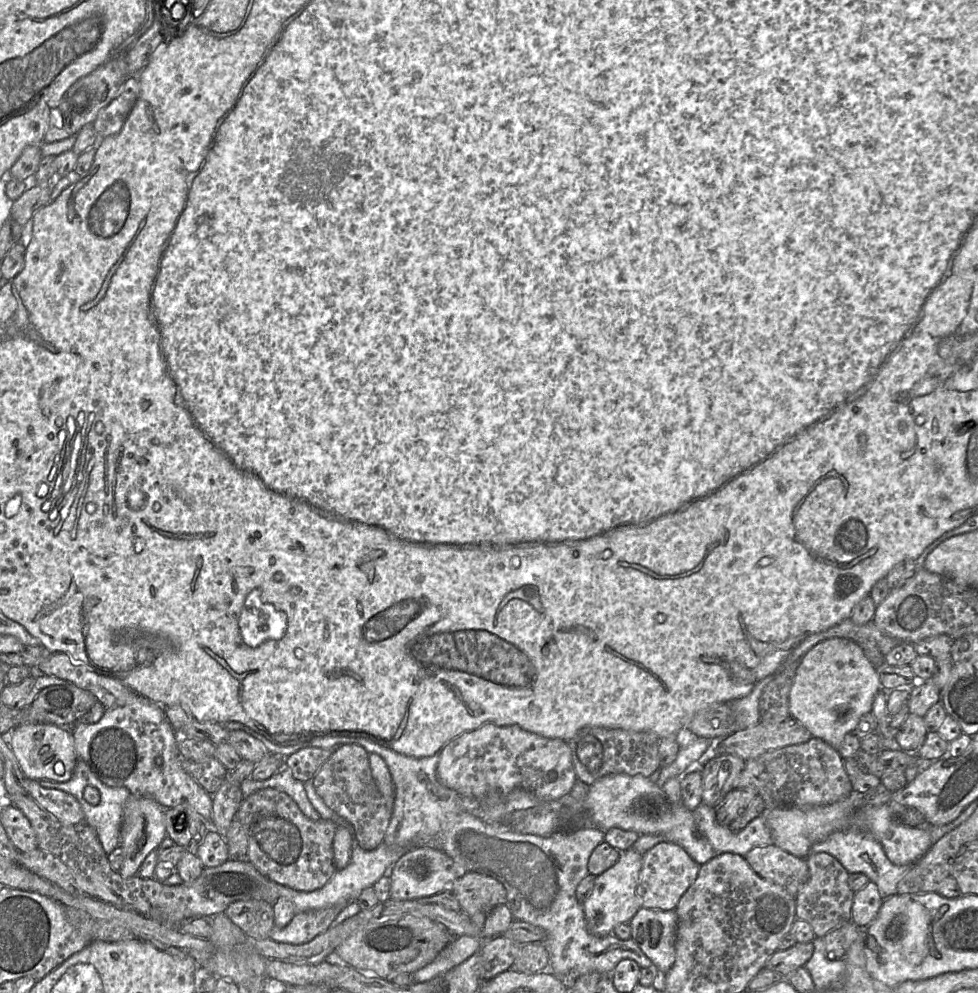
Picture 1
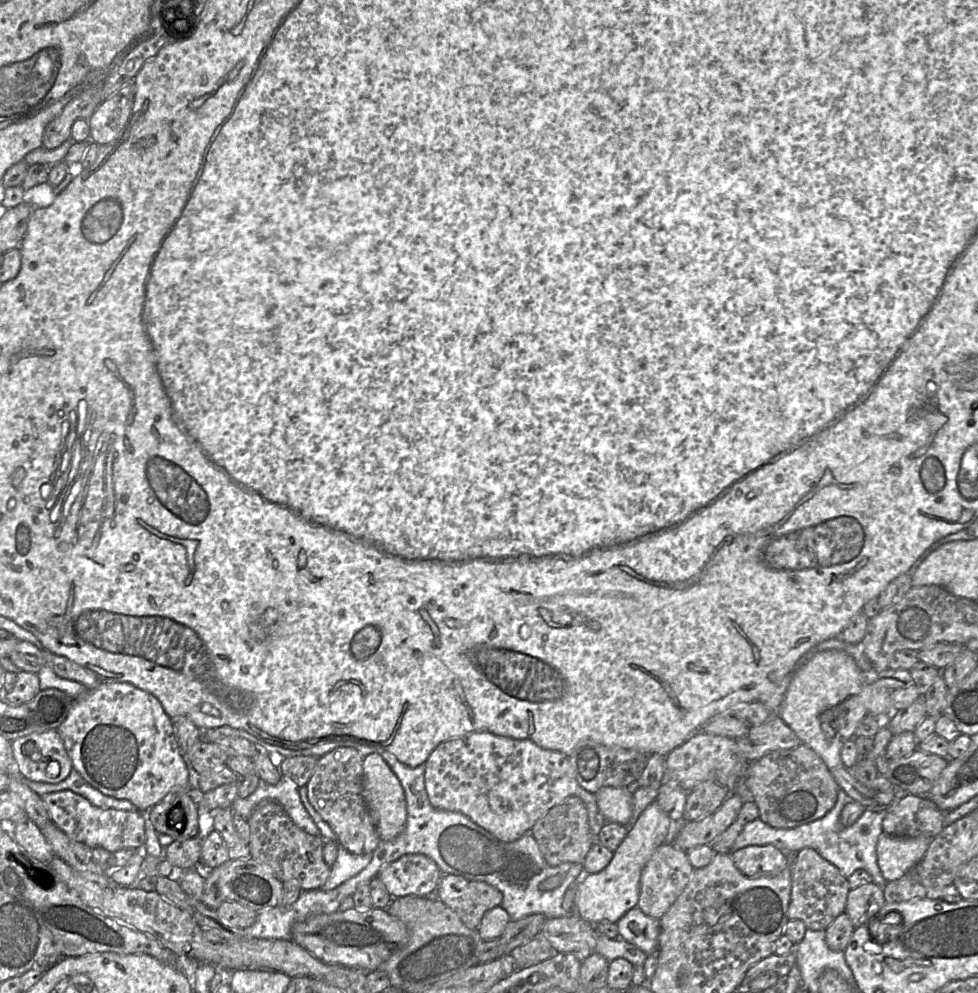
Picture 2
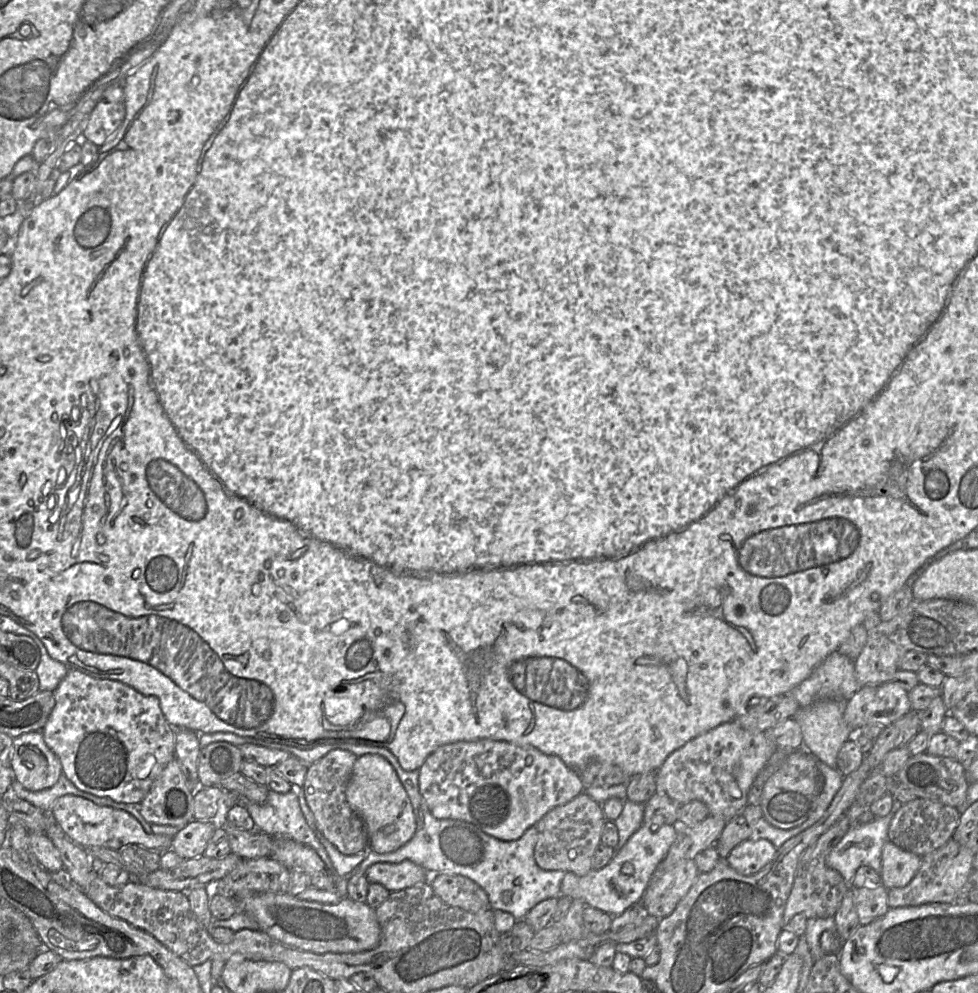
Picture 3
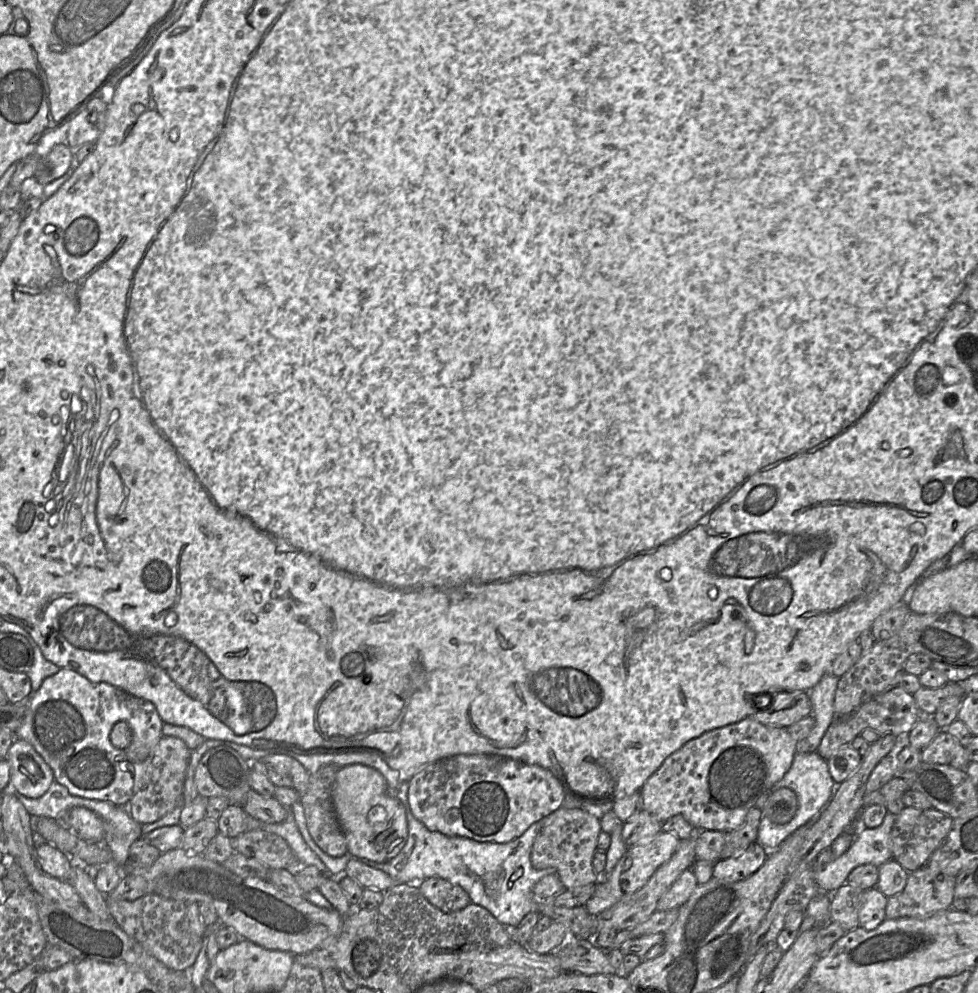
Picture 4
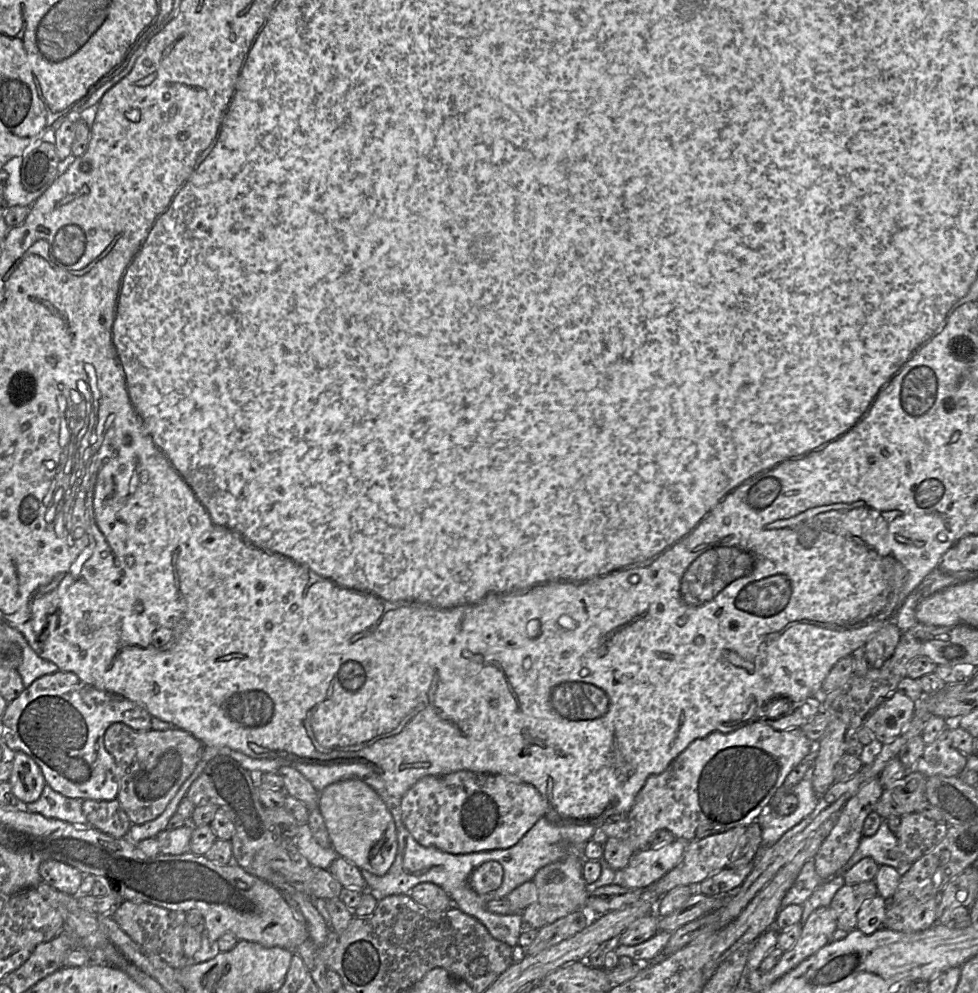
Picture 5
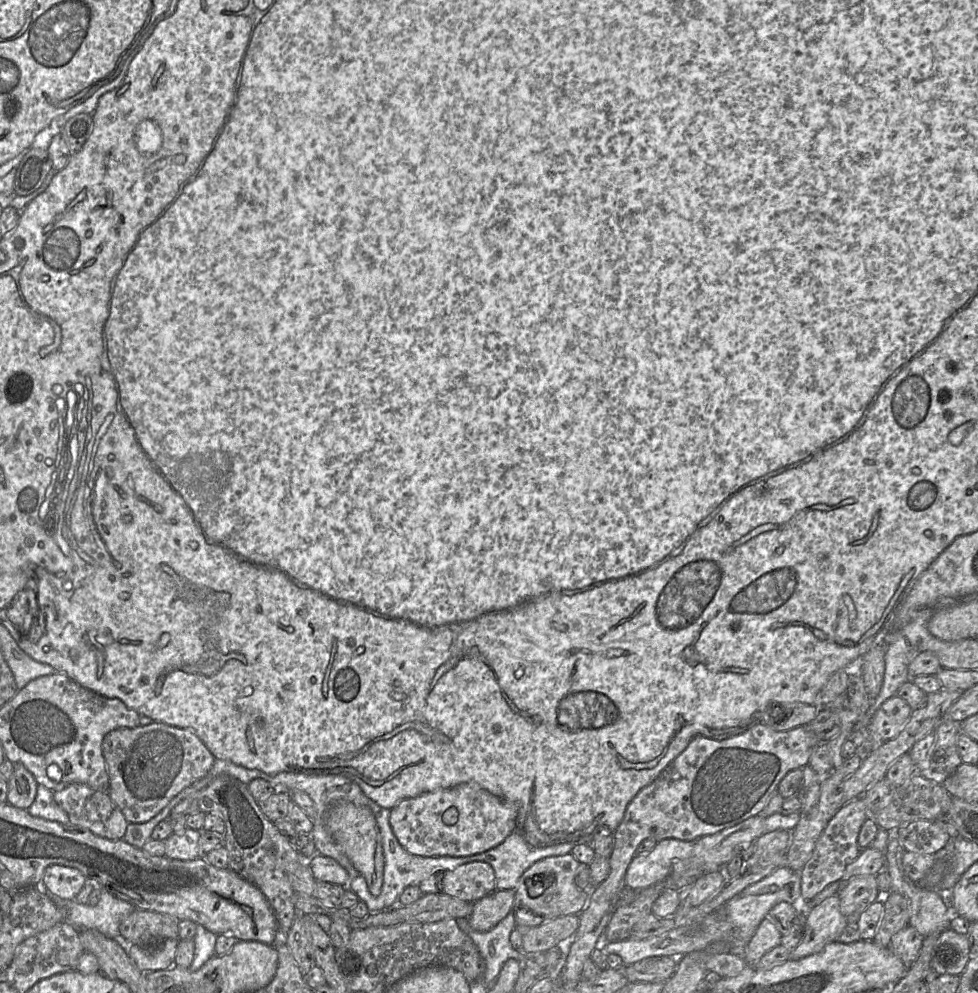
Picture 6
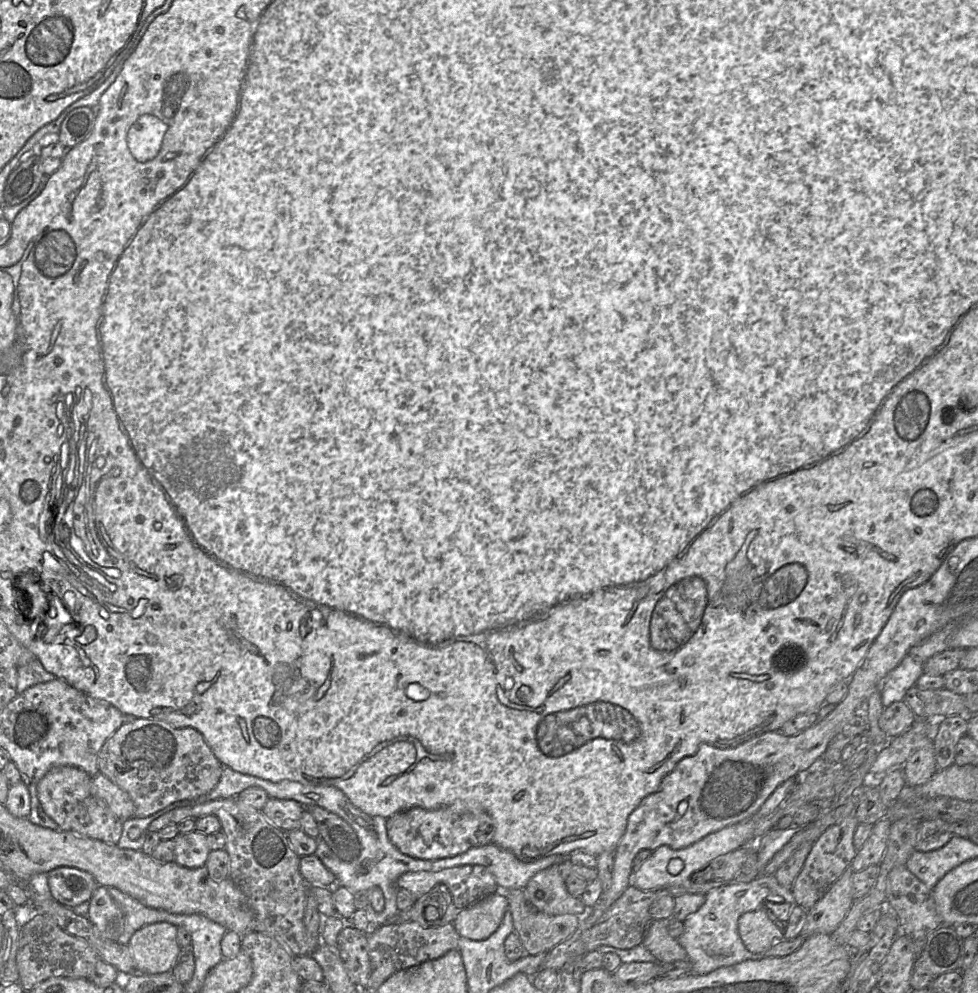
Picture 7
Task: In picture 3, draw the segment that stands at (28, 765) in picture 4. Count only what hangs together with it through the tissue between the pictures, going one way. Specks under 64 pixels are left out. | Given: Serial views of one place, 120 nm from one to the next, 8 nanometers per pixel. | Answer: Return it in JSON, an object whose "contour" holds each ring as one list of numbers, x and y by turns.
{"contour":[[41,732,13,739,10,768,13,780,32,792,51,788,63,774,59,758,46,745]]}

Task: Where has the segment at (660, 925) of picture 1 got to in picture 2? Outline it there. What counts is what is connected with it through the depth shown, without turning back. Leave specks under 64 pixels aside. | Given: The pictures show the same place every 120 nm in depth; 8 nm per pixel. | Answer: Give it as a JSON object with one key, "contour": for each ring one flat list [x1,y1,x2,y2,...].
{"contour":[[637,906,617,921,619,936,637,946,647,955,656,954,660,920,643,913]]}

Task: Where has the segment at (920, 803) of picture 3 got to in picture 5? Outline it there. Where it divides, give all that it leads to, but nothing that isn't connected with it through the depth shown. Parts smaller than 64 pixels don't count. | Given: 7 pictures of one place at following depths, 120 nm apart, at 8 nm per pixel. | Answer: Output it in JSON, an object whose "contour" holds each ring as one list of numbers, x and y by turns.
{"contour":[[919,812,901,816,896,837,899,849,912,865,915,861,937,846,945,837,948,825,926,818]]}

